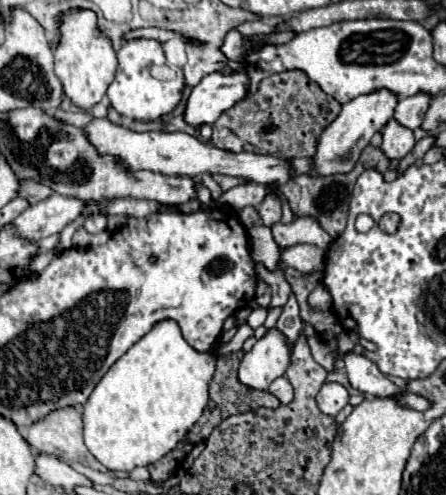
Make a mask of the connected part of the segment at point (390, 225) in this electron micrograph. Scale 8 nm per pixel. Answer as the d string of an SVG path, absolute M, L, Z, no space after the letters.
M388 213L384 214L382 218L380 219L378 225L381 228L381 230L387 232L387 233L395 233L397 231L397 228L400 224L400 216L396 213Z

